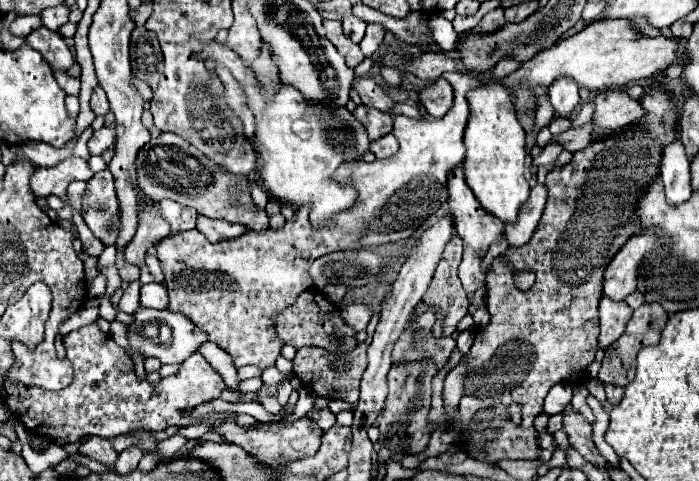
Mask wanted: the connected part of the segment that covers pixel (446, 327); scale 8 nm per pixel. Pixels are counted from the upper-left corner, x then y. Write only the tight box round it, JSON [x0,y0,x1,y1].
[423,234,469,336]

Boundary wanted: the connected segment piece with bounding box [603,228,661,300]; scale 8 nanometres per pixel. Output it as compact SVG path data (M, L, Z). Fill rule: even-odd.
M653 228L645 234L631 236L603 272L603 296L611 300L625 300L631 292L635 292L637 268L643 256L659 246L661 238Z

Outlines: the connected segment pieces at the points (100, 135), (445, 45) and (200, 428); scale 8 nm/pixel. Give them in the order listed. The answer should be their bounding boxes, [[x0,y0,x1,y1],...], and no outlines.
[[87,128,115,154],[429,14,461,52],[179,422,213,440]]

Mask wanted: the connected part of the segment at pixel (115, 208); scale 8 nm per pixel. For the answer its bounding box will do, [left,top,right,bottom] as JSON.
[83,170,119,244]

